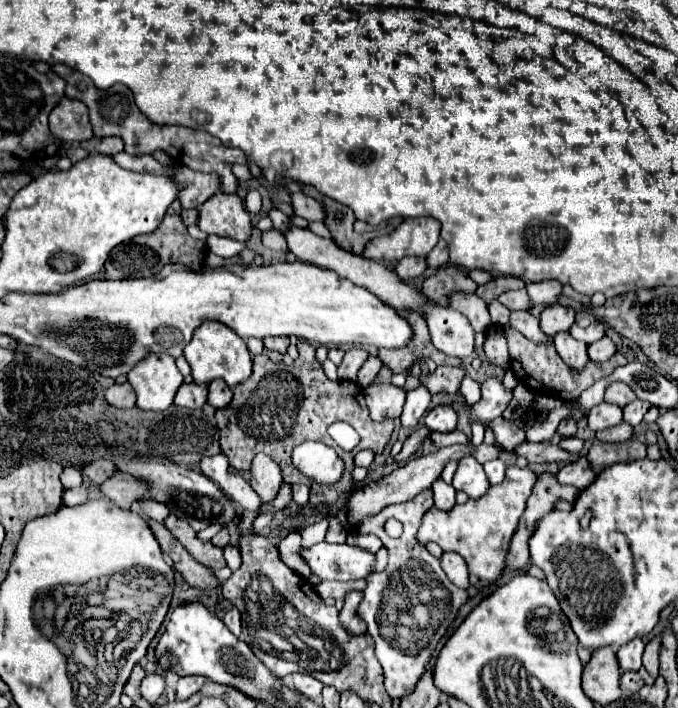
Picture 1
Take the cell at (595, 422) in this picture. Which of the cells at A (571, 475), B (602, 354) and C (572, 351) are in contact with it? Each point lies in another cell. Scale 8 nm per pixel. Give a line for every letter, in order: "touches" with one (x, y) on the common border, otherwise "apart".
A: apart
B: apart
C: apart

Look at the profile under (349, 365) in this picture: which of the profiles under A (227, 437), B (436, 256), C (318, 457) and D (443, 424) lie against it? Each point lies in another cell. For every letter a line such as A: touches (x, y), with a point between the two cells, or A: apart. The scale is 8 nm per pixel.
A: touches (346, 380)
B: apart
C: apart
D: apart

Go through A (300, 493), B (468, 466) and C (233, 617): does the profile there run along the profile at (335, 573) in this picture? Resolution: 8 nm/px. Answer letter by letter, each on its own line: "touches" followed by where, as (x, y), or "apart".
A: apart
B: apart
C: apart

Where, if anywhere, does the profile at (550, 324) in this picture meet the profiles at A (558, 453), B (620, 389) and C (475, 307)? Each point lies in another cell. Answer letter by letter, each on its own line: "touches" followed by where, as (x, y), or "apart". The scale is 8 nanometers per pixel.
A: apart
B: apart
C: apart

